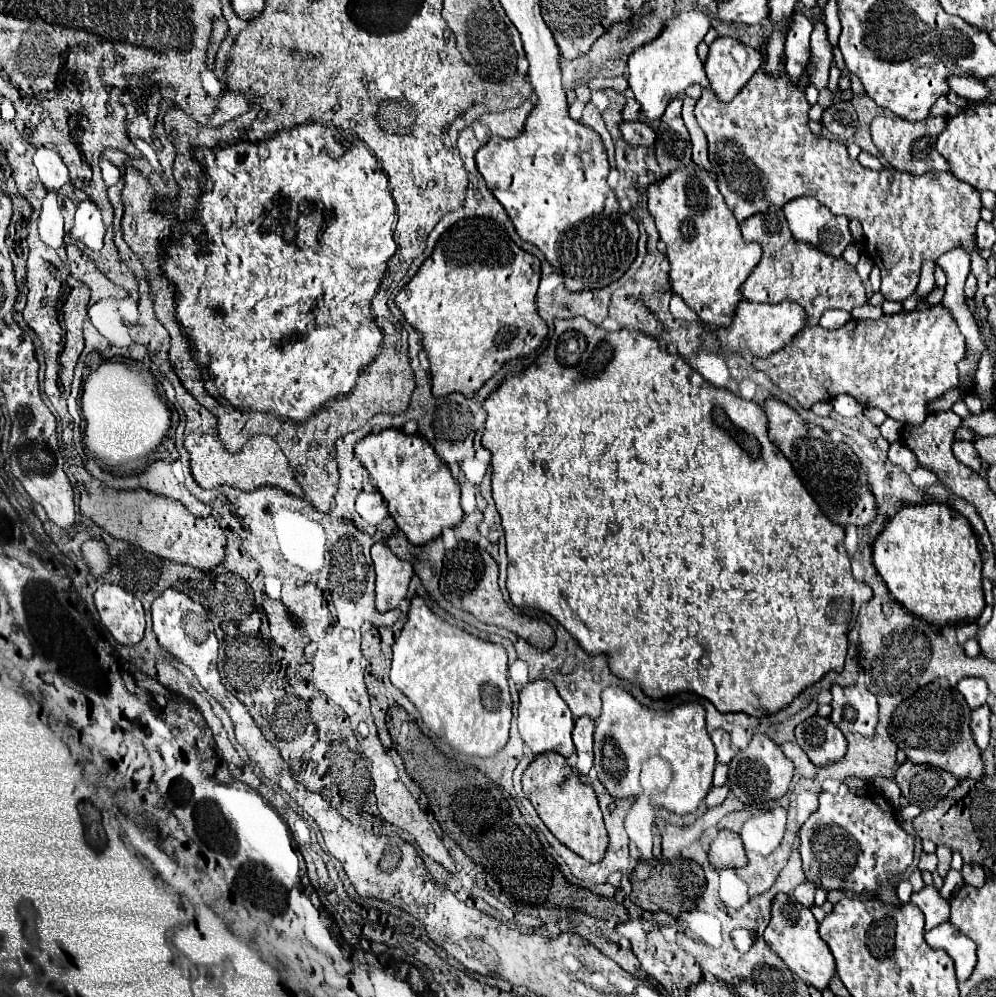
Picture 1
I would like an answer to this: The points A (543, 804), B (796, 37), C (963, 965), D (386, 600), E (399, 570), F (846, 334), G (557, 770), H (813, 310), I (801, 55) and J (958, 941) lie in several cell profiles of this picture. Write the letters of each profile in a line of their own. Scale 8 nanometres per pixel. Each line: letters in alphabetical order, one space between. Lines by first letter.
A G
B I
C J
D E
F
H

